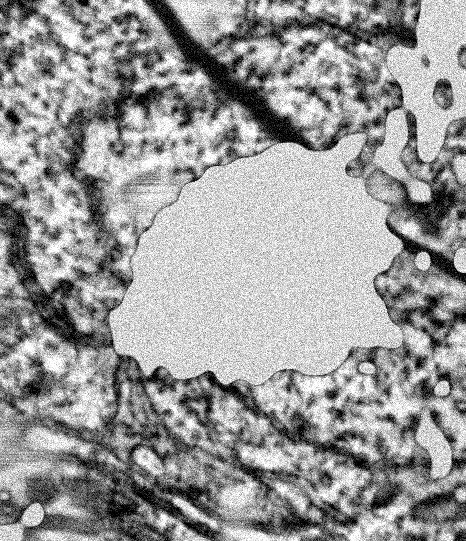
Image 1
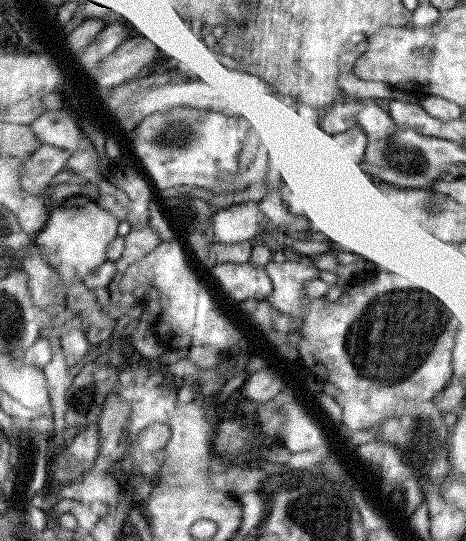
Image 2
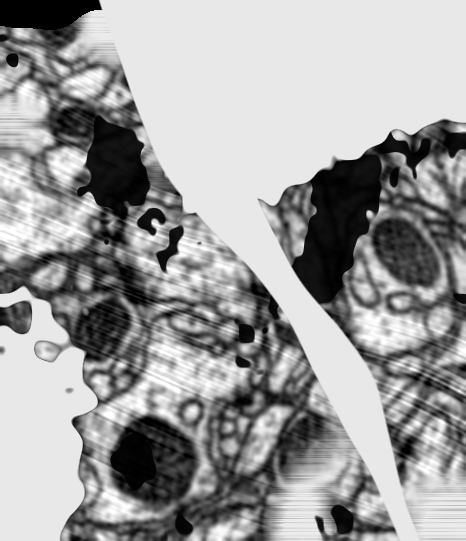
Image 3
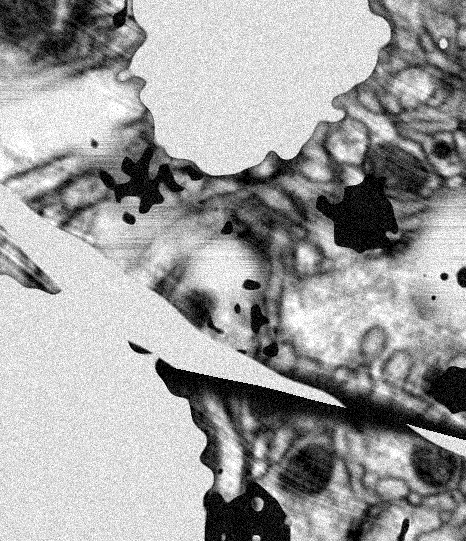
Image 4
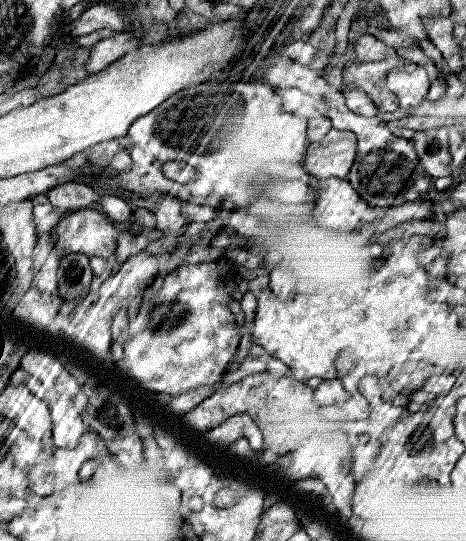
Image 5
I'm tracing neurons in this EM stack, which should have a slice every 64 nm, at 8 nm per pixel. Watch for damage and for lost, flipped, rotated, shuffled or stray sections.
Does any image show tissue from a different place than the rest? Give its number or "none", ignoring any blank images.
1

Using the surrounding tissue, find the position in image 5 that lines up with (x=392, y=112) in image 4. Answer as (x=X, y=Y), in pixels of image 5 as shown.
(x=386, y=111)

